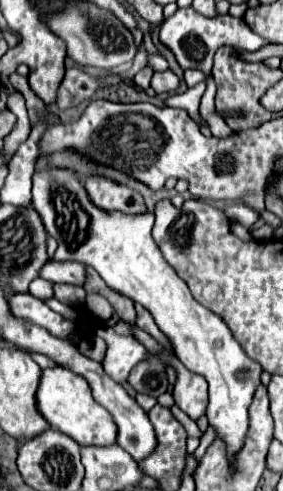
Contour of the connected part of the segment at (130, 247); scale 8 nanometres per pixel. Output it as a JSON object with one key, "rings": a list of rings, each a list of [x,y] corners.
{"rings":[[[45,170],[45,172],[37,172],[33,176],[33,208],[39,212],[39,216],[43,218],[45,230],[49,236],[53,236],[59,242],[57,252],[51,256],[51,260],[59,260],[59,262],[81,262],[87,266],[93,266],[99,276],[107,282],[109,288],[113,288],[115,292],[131,298],[133,302],[141,304],[145,310],[149,310],[149,314],[153,316],[153,320],[157,322],[159,330],[169,338],[177,358],[187,366],[187,370],[203,376],[209,384],[209,404],[205,410],[205,416],[209,418],[209,424],[213,426],[215,434],[219,440],[225,442],[227,446],[227,458],[231,460],[231,468],[235,468],[235,456],[237,452],[243,448],[245,442],[245,434],[249,428],[249,406],[253,402],[253,394],[257,390],[257,386],[261,384],[261,372],[263,368],[259,366],[259,362],[255,362],[253,358],[249,358],[241,344],[233,338],[229,326],[223,322],[223,318],[219,318],[215,312],[207,310],[205,306],[201,306],[189,292],[187,284],[175,274],[175,270],[171,266],[167,266],[165,258],[161,256],[153,236],[151,236],[151,228],[153,228],[153,214],[139,214],[139,216],[129,216],[123,212],[105,212],[99,210],[97,206],[93,206],[89,202],[89,196],[83,188],[83,184],[79,182],[79,178],[69,172],[69,170]]]}

